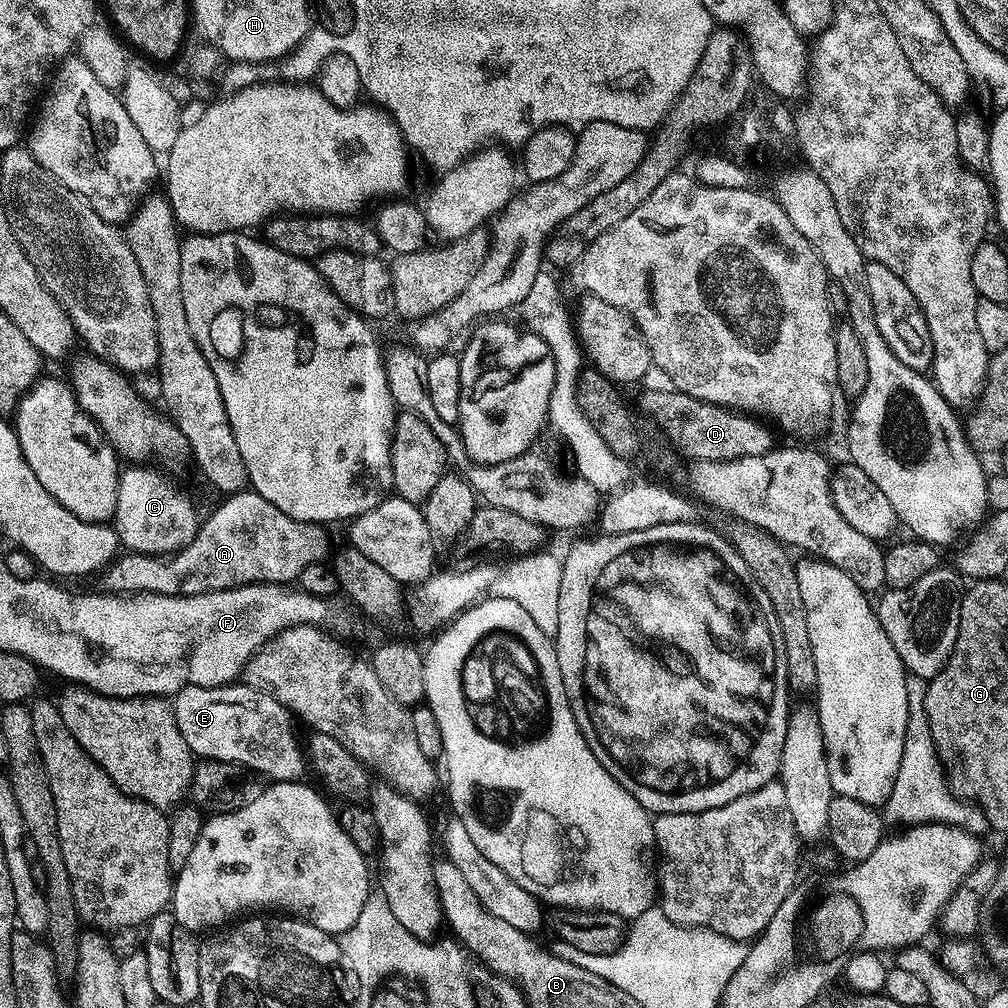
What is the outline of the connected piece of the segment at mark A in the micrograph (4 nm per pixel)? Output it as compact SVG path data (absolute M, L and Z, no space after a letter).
M245 490L242 492L234 492L223 497L224 500L212 513L207 517L203 517L200 529L194 534L194 538L186 547L180 549L179 552L169 555L167 558L163 556L147 556L141 552L128 552L112 561L111 564L103 571L99 577L99 587L108 594L141 594L145 592L153 592L162 596L197 596L198 594L206 594L207 592L217 592L218 590L226 590L227 588L237 588L243 584L283 584L291 585L293 582L299 581L302 570L306 570L306 566L321 563L329 555L328 552L328 536L323 527L319 524L304 524L300 520L290 518L286 514L282 514L282 510L278 510L276 506L270 502L266 502L266 498L262 498L257 492Z

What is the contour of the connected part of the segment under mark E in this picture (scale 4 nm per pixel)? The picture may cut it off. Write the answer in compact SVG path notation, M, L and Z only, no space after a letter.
M233 682L223 688L203 688L188 686L176 693L174 697L178 730L182 730L182 738L186 738L186 746L190 746L193 757L200 760L220 760L224 764L253 768L261 772L272 782L281 780L299 781L306 770L306 756L302 746L296 742L296 732L292 729L293 719L288 709L283 708L274 698L256 688L249 688L243 682Z

